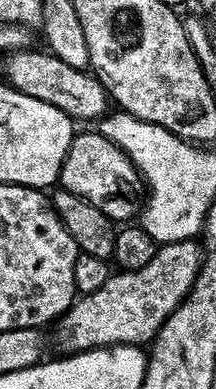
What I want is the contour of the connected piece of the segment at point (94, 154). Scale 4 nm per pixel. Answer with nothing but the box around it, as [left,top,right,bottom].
[60,130,143,222]

